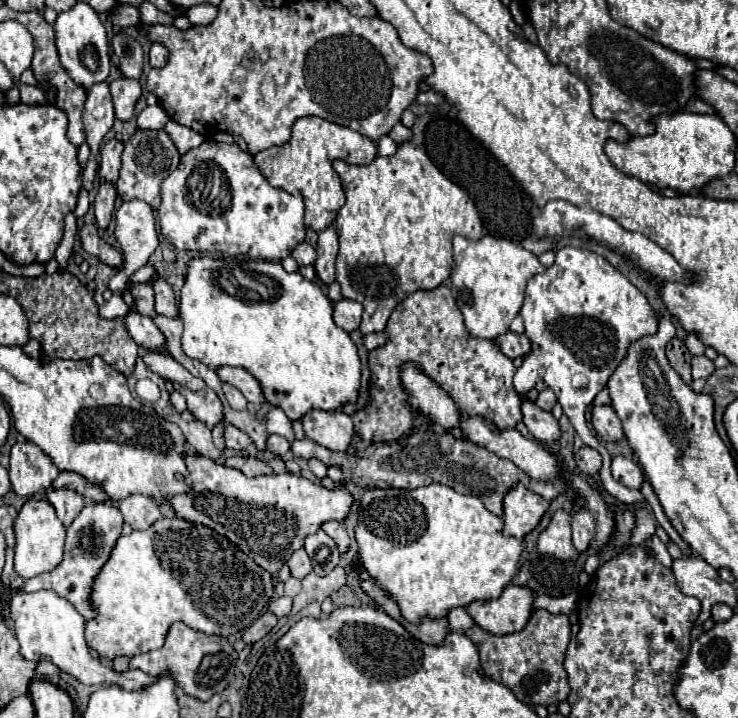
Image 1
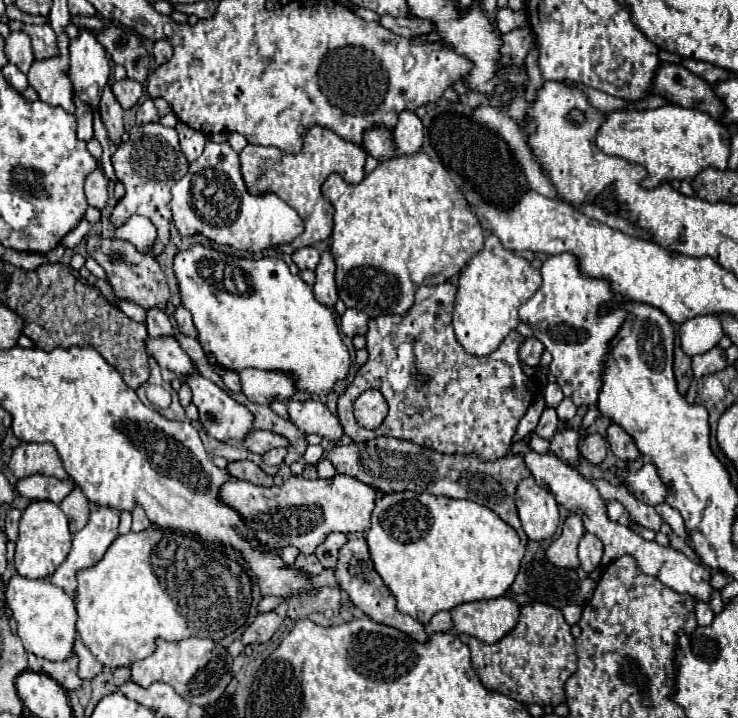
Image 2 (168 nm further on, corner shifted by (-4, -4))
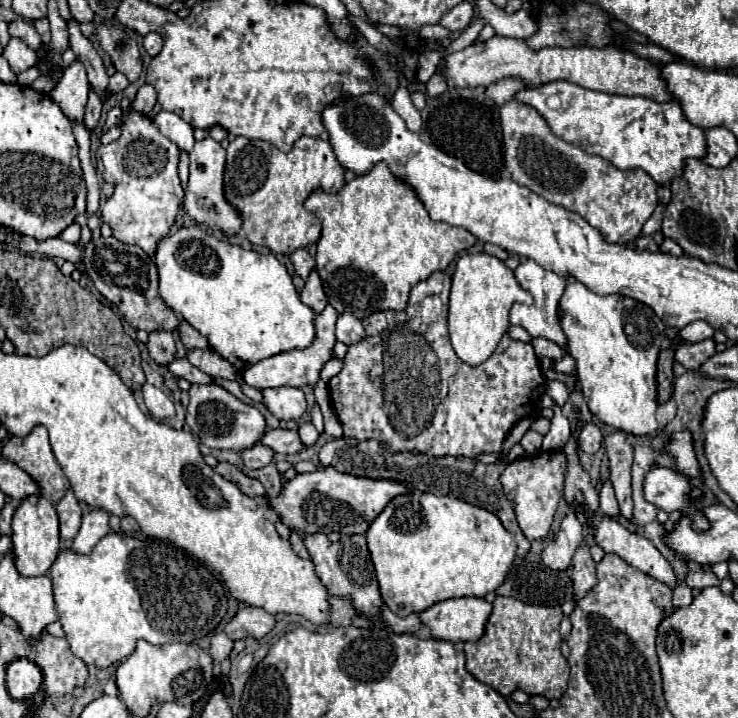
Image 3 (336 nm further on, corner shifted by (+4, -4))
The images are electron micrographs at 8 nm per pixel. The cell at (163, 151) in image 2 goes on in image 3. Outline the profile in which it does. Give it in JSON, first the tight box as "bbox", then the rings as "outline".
{"bbox":[97,112,183,256],"outline":[[[129,112],[121,136],[97,148],[97,172],[115,184],[113,196],[105,202],[101,218],[111,226],[113,236],[123,244],[137,244],[147,256],[155,254],[155,246],[169,234],[171,224],[183,204],[183,190],[177,176],[179,148],[159,132],[153,120],[139,112]]]}

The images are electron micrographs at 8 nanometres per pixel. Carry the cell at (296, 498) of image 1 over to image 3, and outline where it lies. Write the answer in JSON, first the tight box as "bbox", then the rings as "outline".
{"bbox":[269,466,413,534],"outline":[[[321,466],[311,474],[297,474],[287,482],[277,498],[269,500],[269,504],[281,514],[281,520],[291,530],[299,530],[299,534],[329,534],[335,530],[341,534],[365,534],[367,526],[371,526],[371,522],[383,512],[383,506],[387,506],[391,498],[411,490],[413,488],[407,482],[359,478],[341,474],[333,466]]]}

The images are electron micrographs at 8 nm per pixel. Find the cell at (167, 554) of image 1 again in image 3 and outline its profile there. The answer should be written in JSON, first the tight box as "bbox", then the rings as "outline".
{"bbox":[51,532,227,668],"outline":[[[109,532],[99,540],[91,554],[75,554],[69,548],[61,548],[51,566],[51,582],[59,622],[73,654],[85,664],[97,668],[107,668],[131,656],[141,638],[157,646],[193,642],[209,634],[227,612],[225,588],[219,578],[181,548],[153,538],[133,538]]]}

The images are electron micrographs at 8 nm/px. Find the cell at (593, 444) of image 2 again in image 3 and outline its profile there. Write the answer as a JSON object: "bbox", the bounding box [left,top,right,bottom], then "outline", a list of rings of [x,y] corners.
{"bbox":[579,422,603,454],"outline":[[[587,422],[583,428],[581,428],[581,432],[579,432],[579,448],[583,450],[583,452],[587,452],[587,454],[595,454],[599,448],[601,448],[601,442],[603,442],[603,434],[601,434],[601,430],[595,426],[595,424],[591,424],[591,422]]]}

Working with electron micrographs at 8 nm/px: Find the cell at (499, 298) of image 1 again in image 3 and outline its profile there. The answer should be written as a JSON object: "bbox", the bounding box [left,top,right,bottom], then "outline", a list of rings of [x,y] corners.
{"bbox":[449,252,531,366],"outline":[[[485,252],[459,256],[449,294],[449,336],[457,356],[465,364],[479,366],[493,354],[501,336],[511,326],[509,310],[515,302],[531,304],[531,294],[517,284],[513,270],[499,258]]]}

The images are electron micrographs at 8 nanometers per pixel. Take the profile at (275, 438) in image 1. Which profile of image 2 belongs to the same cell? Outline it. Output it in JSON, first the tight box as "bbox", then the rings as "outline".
{"bbox":[263,448,287,466],"outline":[[[275,448],[275,450],[269,450],[267,454],[263,454],[263,462],[269,464],[269,466],[275,466],[275,464],[281,464],[287,456],[287,448]]]}

